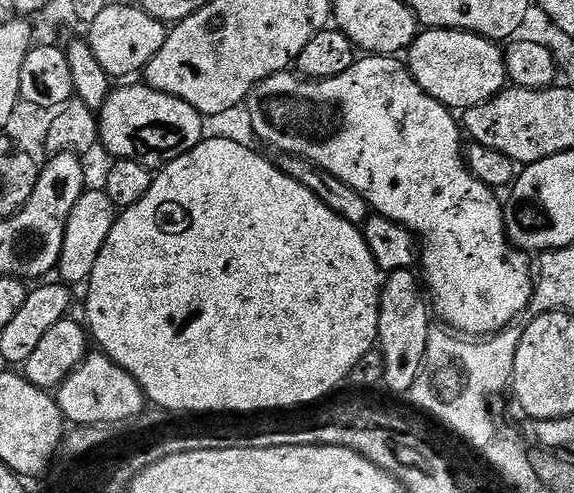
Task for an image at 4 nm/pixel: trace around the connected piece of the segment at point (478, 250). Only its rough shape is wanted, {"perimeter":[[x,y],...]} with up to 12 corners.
{"perimeter":[[399,58],[266,77],[252,131],[416,236],[441,324],[487,337],[534,267],[457,116]]}

